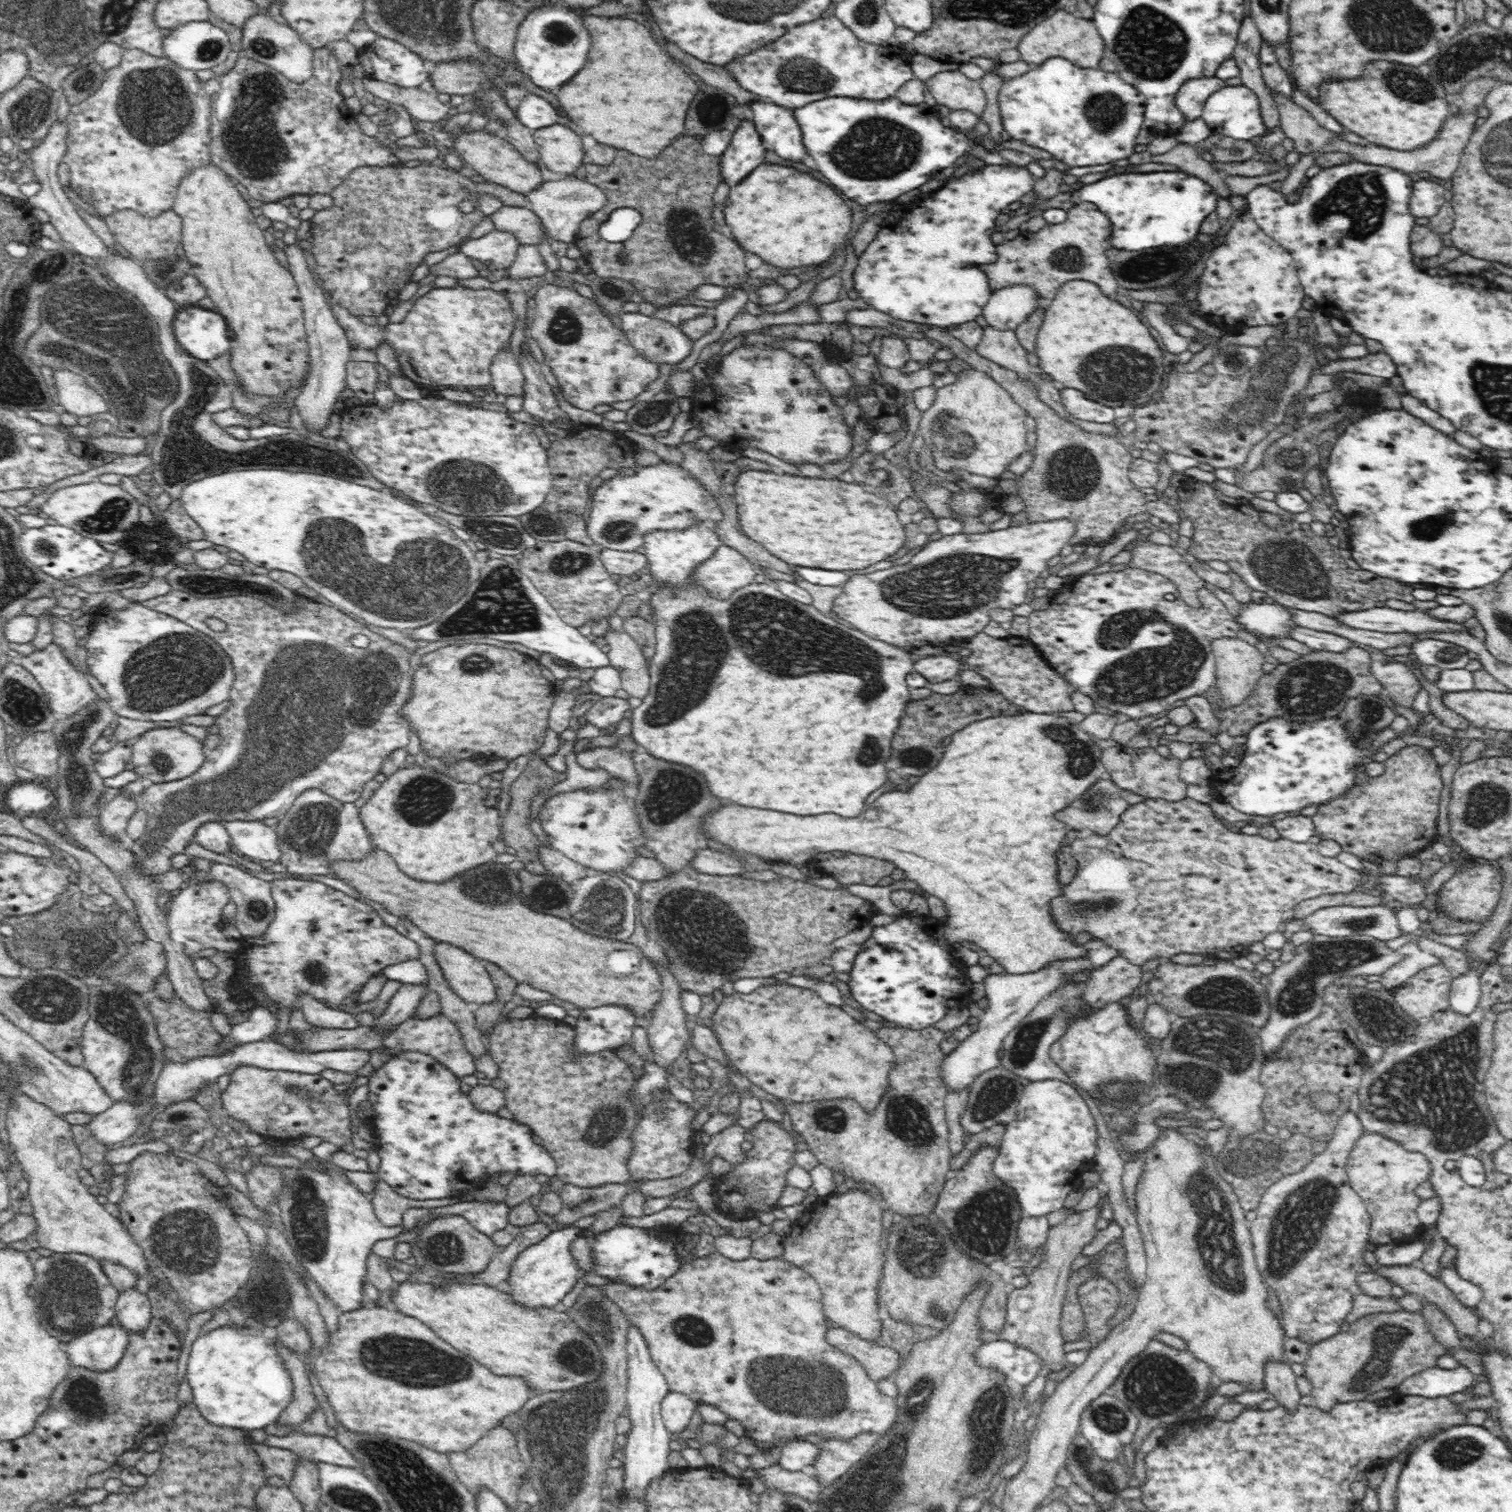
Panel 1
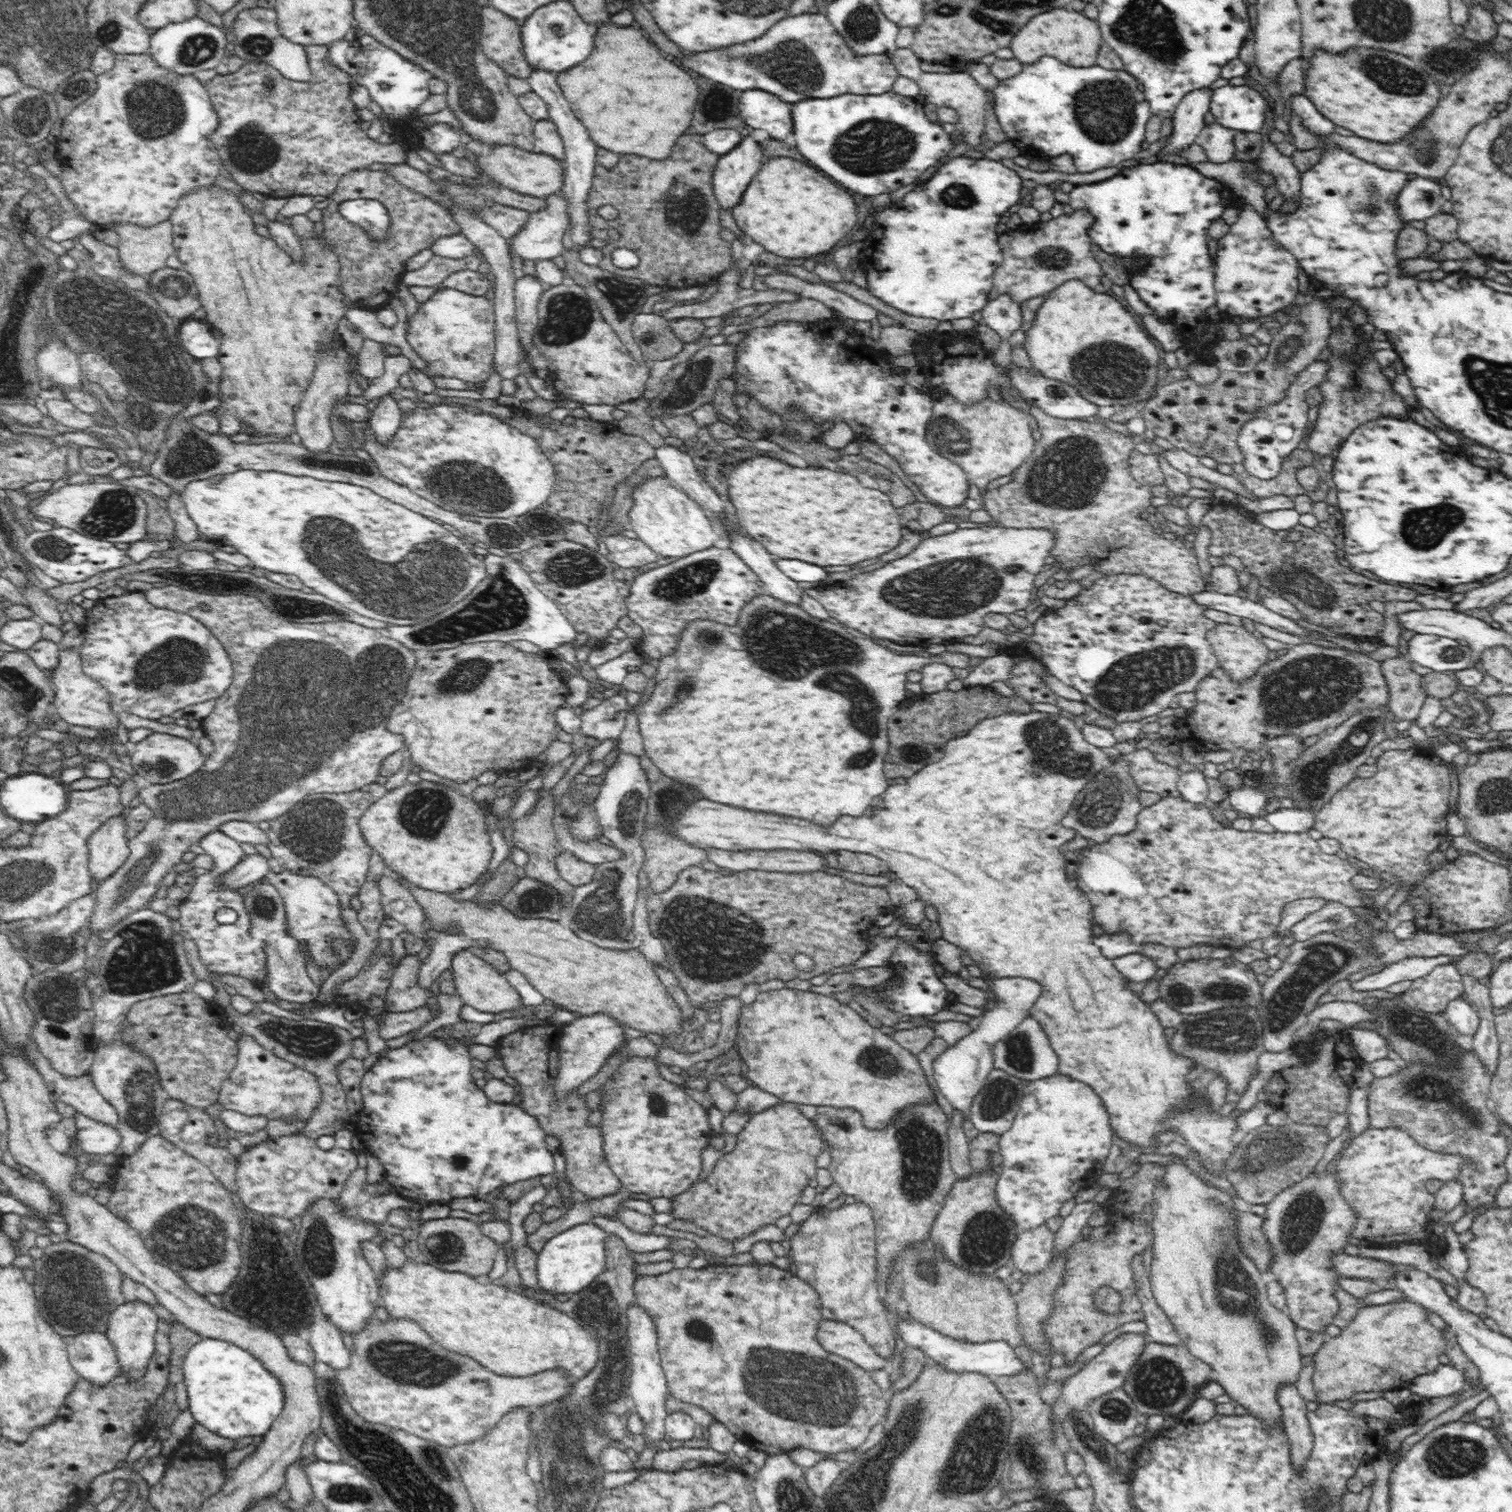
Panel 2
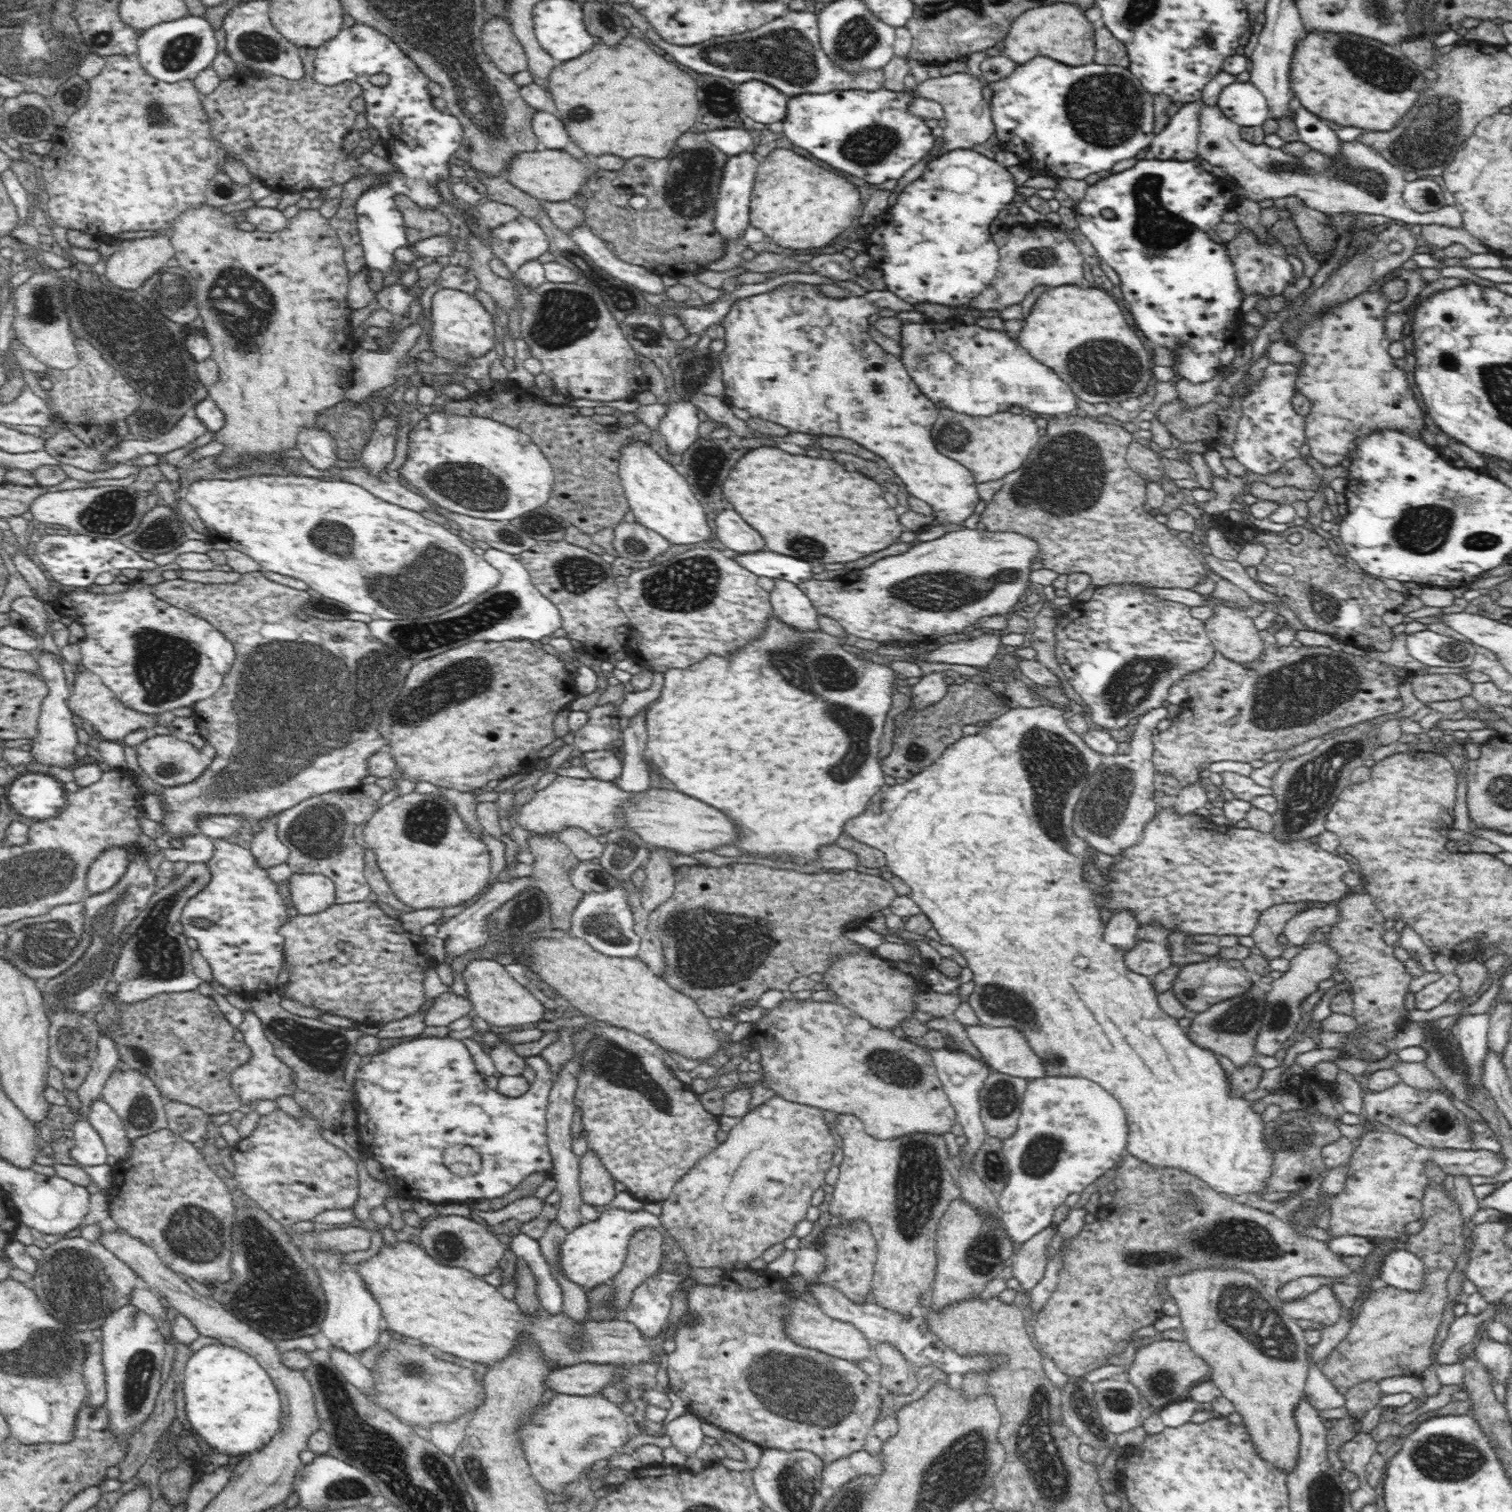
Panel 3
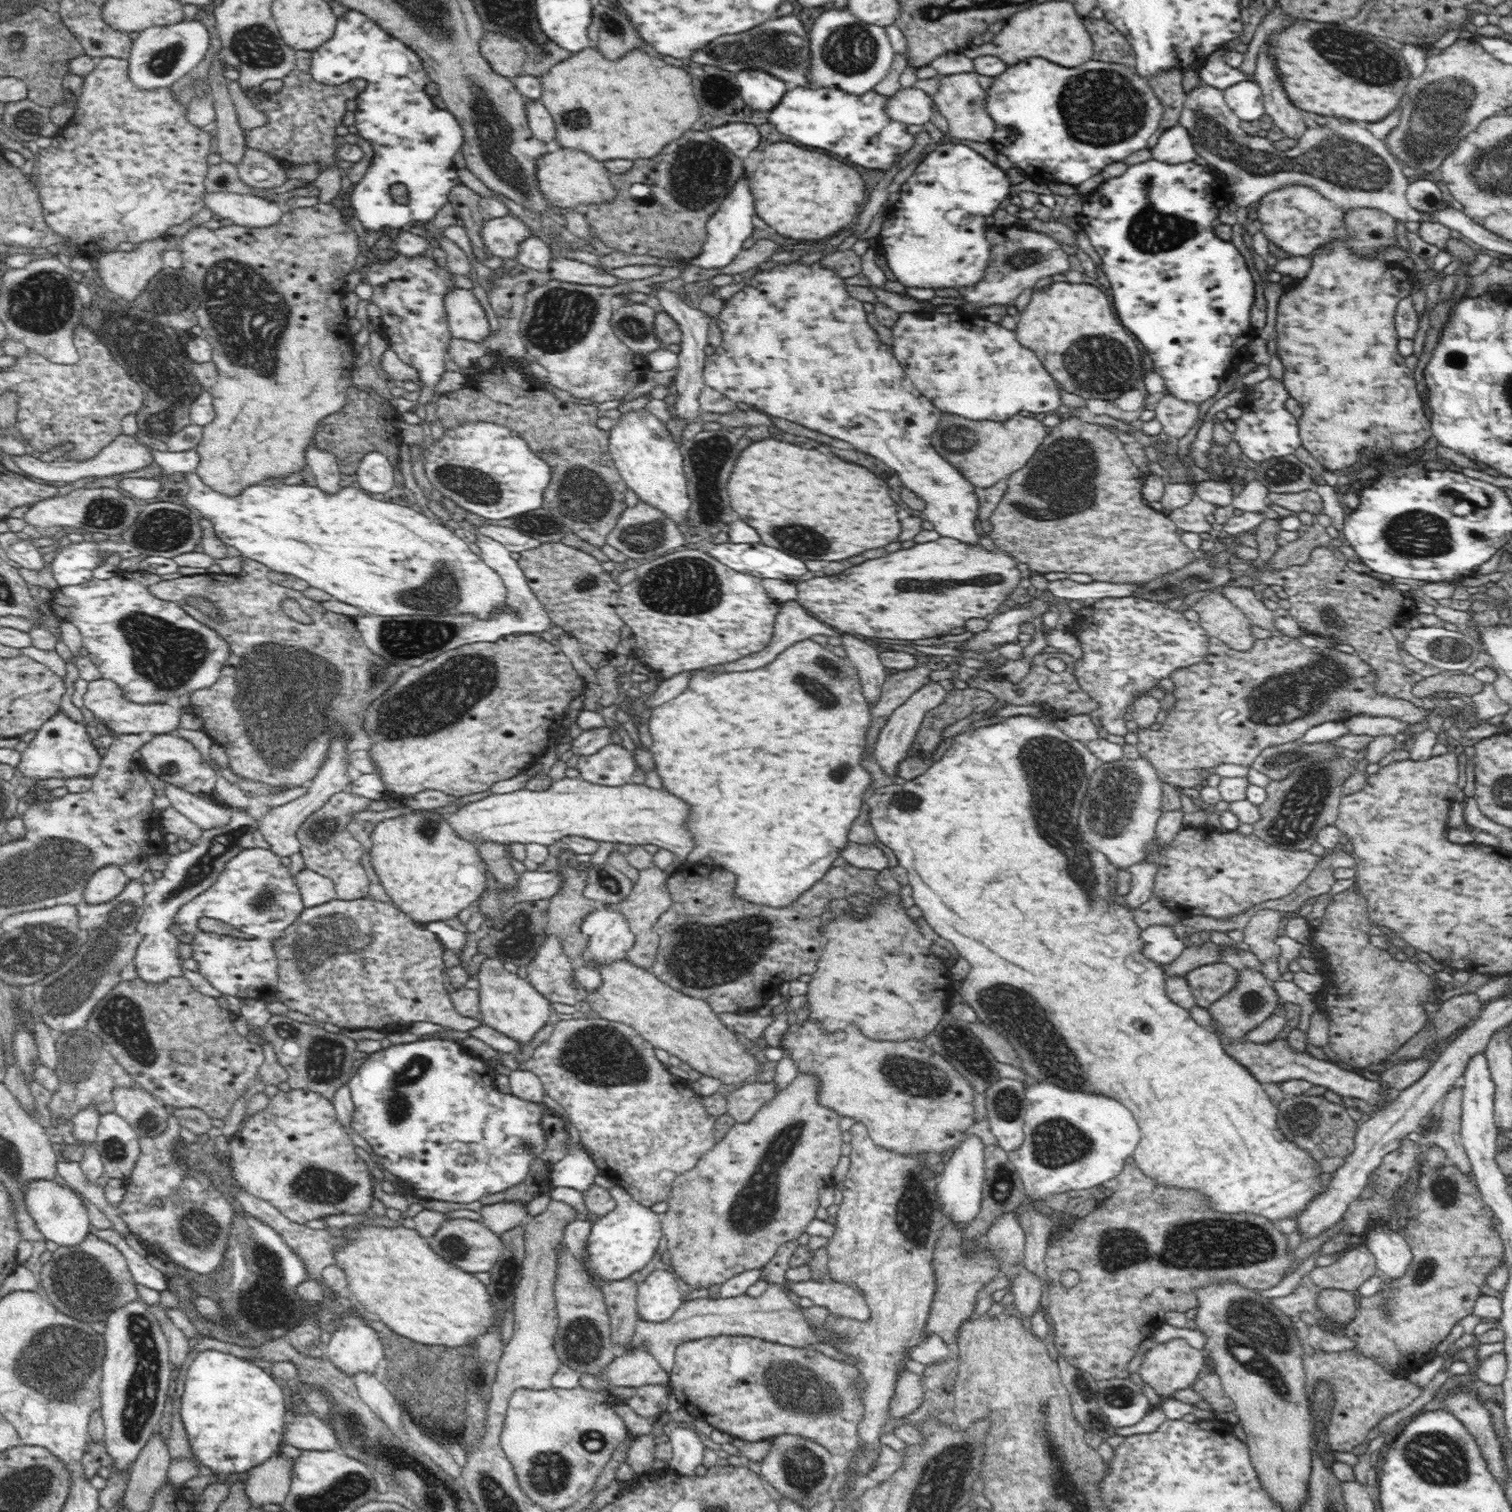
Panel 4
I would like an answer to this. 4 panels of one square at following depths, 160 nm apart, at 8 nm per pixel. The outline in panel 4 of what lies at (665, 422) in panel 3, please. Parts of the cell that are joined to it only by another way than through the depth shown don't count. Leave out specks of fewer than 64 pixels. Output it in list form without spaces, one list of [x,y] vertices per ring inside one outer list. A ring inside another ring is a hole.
[[[657,287],[655,296],[660,300],[663,311],[672,317],[678,324],[681,330],[681,351],[678,353],[679,365],[677,366],[677,374],[673,382],[673,392],[678,395],[675,405],[672,409],[672,416],[679,416],[687,423],[699,421],[699,415],[702,413],[698,395],[705,387],[703,378],[703,368],[705,365],[706,354],[704,348],[707,345],[708,329],[711,324],[716,324],[716,320],[710,315],[700,311],[691,304],[687,306],[683,302],[683,296],[678,296],[677,293],[667,291],[664,287]]]

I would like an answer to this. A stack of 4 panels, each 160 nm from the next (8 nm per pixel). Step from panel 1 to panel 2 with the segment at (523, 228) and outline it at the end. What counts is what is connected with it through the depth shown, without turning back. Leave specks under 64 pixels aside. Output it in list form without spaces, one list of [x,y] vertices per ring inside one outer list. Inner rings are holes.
[[[495,204],[494,206],[484,206],[480,210],[482,221],[496,230],[507,241],[518,235],[518,232],[526,226],[530,214],[526,210],[511,208],[510,206]]]

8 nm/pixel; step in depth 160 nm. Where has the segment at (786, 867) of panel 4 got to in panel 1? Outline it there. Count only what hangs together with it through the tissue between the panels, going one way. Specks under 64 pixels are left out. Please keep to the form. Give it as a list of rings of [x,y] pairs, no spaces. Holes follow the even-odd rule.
[[[694,521],[691,524],[691,527],[682,530],[653,530],[650,532],[646,532],[643,534],[643,546],[644,546],[644,555],[648,559],[650,563],[650,572],[653,578],[654,583],[656,584],[658,590],[655,594],[651,595],[649,599],[649,604],[651,606],[652,615],[654,615],[654,628],[655,628],[655,637],[656,637],[656,653],[652,657],[653,659],[650,662],[649,674],[651,677],[650,680],[650,691],[648,694],[642,699],[642,704],[638,706],[638,708],[634,708],[632,711],[632,730],[631,736],[635,739],[635,741],[639,744],[639,748],[645,752],[650,753],[652,756],[659,758],[660,760],[664,760],[666,762],[675,762],[676,764],[681,764],[682,766],[690,766],[690,768],[694,768],[696,772],[700,772],[700,774],[704,774],[704,778],[708,780],[708,786],[710,786],[710,792],[714,794],[714,796],[718,796],[718,798],[726,798],[726,800],[732,800],[732,802],[736,805],[742,806],[754,806],[757,809],[766,809],[766,810],[778,810],[778,812],[790,812],[790,814],[795,814],[798,816],[816,816],[819,814],[838,814],[840,816],[846,818],[854,818],[858,816],[862,812],[862,806],[866,804],[866,800],[868,800],[868,796],[870,796],[870,792],[874,792],[878,790],[887,780],[887,769],[886,764],[889,758],[891,757],[891,745],[893,742],[894,730],[897,729],[898,722],[901,721],[902,714],[905,714],[906,706],[910,702],[910,687],[907,684],[907,677],[913,671],[913,664],[910,659],[910,652],[906,649],[902,649],[901,647],[896,647],[886,642],[878,641],[874,638],[870,638],[870,636],[866,634],[862,634],[862,632],[858,632],[858,630],[853,629],[848,624],[842,621],[836,621],[832,619],[830,616],[826,616],[822,614],[816,607],[810,604],[804,604],[802,602],[798,602],[793,598],[788,598],[788,596],[782,594],[776,588],[774,584],[767,581],[765,583],[755,583],[748,584],[748,586],[744,586],[744,588],[738,588],[738,590],[734,590],[732,594],[730,594],[730,598],[726,598],[726,600],[716,600],[713,596],[710,596],[707,593],[705,588],[698,586],[691,578],[693,577],[694,567],[697,567],[704,562],[707,558],[710,558],[714,551],[722,544],[719,536],[715,533],[714,527],[710,526],[704,521]]]

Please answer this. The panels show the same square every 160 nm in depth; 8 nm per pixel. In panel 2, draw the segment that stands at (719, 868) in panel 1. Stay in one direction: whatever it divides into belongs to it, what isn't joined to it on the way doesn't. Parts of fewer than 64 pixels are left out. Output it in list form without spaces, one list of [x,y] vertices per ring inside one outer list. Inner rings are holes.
[[[706,848],[707,860],[718,868],[731,871],[765,870],[770,872],[823,872],[828,862],[825,853],[798,850],[743,850],[733,851]]]

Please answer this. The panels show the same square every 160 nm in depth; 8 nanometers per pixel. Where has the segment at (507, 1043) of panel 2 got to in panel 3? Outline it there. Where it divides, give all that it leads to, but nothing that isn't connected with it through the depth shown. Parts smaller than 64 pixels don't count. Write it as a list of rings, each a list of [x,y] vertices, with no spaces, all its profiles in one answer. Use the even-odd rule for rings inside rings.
[[[587,1150],[580,1158],[579,1186],[583,1203],[592,1207],[607,1207],[620,1188],[618,1183],[594,1151]]]

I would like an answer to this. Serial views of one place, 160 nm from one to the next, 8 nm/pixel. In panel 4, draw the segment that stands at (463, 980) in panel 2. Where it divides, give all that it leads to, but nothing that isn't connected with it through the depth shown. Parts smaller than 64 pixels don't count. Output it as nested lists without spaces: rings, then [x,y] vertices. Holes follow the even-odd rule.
[[[496,957],[483,960],[475,970],[479,982],[477,991],[480,995],[482,1024],[512,1038],[519,1044],[527,1045],[536,1036],[536,1032],[547,1025],[548,1017],[553,1011],[551,1002],[527,979],[504,969],[504,963]]]

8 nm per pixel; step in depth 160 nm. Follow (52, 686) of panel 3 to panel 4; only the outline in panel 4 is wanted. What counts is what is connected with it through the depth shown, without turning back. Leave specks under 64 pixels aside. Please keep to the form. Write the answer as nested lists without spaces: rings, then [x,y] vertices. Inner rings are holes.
[[[64,712],[50,718],[27,744],[21,746],[21,759],[17,769],[24,777],[37,781],[49,778],[72,779],[94,777],[103,757],[98,753],[98,744],[86,732],[83,723],[74,722]]]

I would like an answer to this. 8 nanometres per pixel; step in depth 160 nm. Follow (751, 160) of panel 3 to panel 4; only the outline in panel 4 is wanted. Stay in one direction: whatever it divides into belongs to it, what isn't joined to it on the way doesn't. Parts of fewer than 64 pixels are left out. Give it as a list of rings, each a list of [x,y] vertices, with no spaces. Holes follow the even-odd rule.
[[[744,178],[738,180],[737,186],[734,186],[730,194],[720,202],[718,211],[707,222],[707,237],[702,246],[703,251],[688,260],[691,265],[700,266],[700,268],[724,268],[738,256],[742,244],[752,235],[754,229],[752,216],[755,214],[755,205],[750,184]]]

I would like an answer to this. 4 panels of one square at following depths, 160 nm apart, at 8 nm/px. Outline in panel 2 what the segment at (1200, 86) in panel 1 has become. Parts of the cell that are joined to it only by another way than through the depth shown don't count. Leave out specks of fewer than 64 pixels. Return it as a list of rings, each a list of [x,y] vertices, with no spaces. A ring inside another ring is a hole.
[[[1209,86],[1196,88],[1180,100],[1172,116],[1173,130],[1169,141],[1165,149],[1150,158],[1150,162],[1160,162],[1160,156],[1178,154],[1195,143],[1199,132],[1205,127],[1204,118],[1210,108],[1212,93],[1213,89]]]

